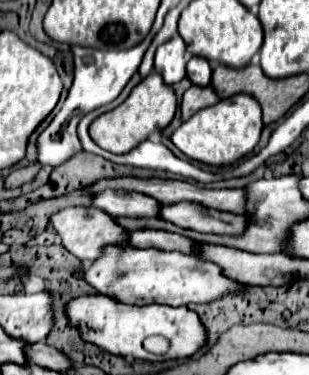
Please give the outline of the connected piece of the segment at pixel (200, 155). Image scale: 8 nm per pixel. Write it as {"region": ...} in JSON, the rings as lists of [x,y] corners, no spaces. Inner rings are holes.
{"region":[[[237,94],[225,100],[219,100],[215,106],[209,106],[197,112],[193,118],[183,122],[171,136],[173,144],[189,158],[209,164],[209,166],[229,166],[253,152],[263,130],[261,106],[253,96]]]}

